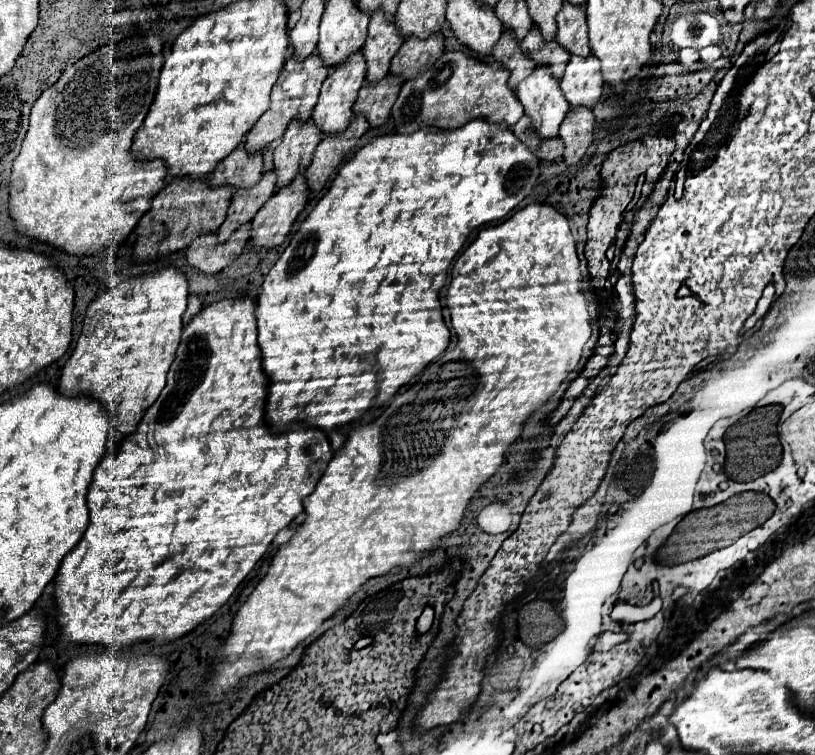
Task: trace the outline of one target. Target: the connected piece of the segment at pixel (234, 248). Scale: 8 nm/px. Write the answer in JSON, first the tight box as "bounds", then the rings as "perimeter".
{"bounds":[186,223,250,273],"perimeter":[[[250,223],[240,225],[224,243],[218,243],[216,233],[204,233],[196,237],[186,251],[188,263],[202,273],[218,273],[242,253],[246,241],[250,239],[250,229]]]}

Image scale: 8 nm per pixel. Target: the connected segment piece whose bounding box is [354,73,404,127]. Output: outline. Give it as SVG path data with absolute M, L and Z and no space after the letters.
M388 73L384 79L376 83L362 85L354 103L354 113L366 113L370 127L380 127L388 119L402 83L402 77Z

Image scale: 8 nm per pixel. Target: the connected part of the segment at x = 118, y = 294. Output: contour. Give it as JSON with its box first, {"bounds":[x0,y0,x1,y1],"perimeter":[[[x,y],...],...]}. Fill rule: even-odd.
{"bounds":[60,267,188,435],"perimeter":[[[162,267],[120,281],[108,293],[98,295],[90,301],[78,343],[64,363],[60,391],[96,397],[114,413],[114,429],[120,435],[132,433],[144,409],[158,399],[166,385],[166,373],[180,343],[186,297],[188,277],[178,267]]]}

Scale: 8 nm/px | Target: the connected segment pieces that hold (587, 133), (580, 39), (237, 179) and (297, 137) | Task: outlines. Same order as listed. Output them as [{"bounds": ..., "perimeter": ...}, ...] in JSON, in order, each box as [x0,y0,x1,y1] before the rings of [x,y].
[{"bounds":[560,107,596,165],"perimeter":[[[572,107],[566,113],[566,117],[560,125],[560,137],[562,137],[564,147],[566,147],[564,161],[568,165],[576,165],[584,157],[588,145],[594,139],[592,137],[594,123],[596,123],[594,113],[588,107]]]},{"bounds":[556,1,590,57],"perimeter":[[[564,1],[562,9],[556,15],[556,21],[558,21],[556,41],[574,55],[582,55],[582,57],[590,55],[586,7]]]},{"bounds":[210,143,262,189],"perimeter":[[[240,143],[224,161],[216,165],[216,169],[210,175],[210,185],[218,183],[230,183],[234,189],[254,185],[262,177],[262,151],[248,153],[244,143]]]},{"bounds":[274,119,324,187],"perimeter":[[[312,119],[290,121],[280,145],[274,149],[274,167],[278,175],[276,187],[288,185],[298,173],[306,171],[322,135],[324,133]]]}]

